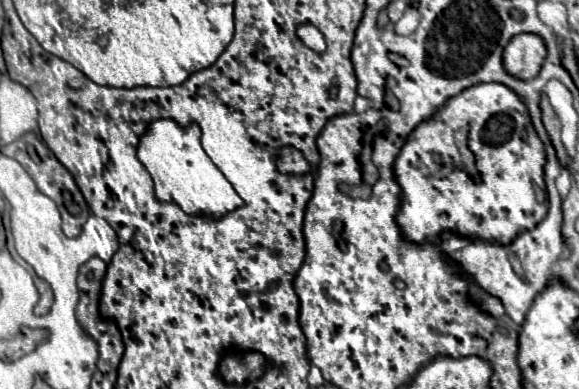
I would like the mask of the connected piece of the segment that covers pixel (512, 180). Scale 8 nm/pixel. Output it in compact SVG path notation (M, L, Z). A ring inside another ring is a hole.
M496 82L466 88L450 98L434 116L420 122L394 160L394 178L400 186L396 224L400 226L402 238L414 244L440 244L444 232L454 232L462 238L508 246L520 232L532 230L548 212L548 196L536 194L544 190L544 148L532 130L524 102L510 88ZM460 128L468 130L466 146L474 156L478 178L460 164L462 156L456 144L456 130Z

